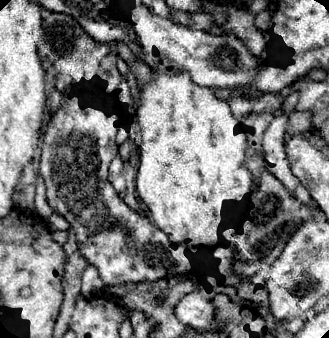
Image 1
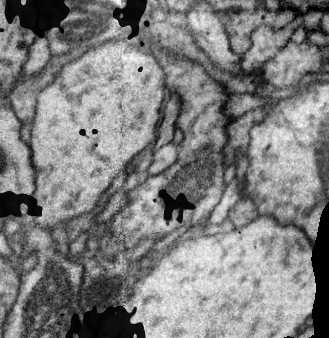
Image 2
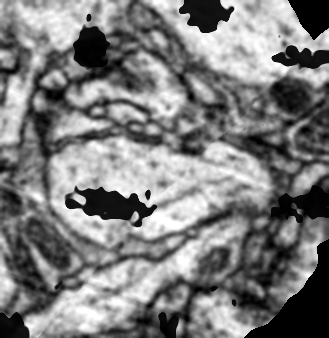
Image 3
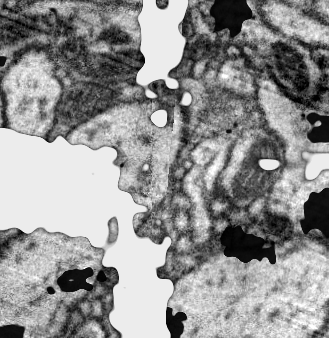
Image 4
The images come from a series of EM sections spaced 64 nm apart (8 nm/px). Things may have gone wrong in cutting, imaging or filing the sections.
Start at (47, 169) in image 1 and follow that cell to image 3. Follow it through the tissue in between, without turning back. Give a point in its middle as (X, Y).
(145, 78)

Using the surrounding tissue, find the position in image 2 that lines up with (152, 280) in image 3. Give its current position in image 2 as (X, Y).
(0, 84)

